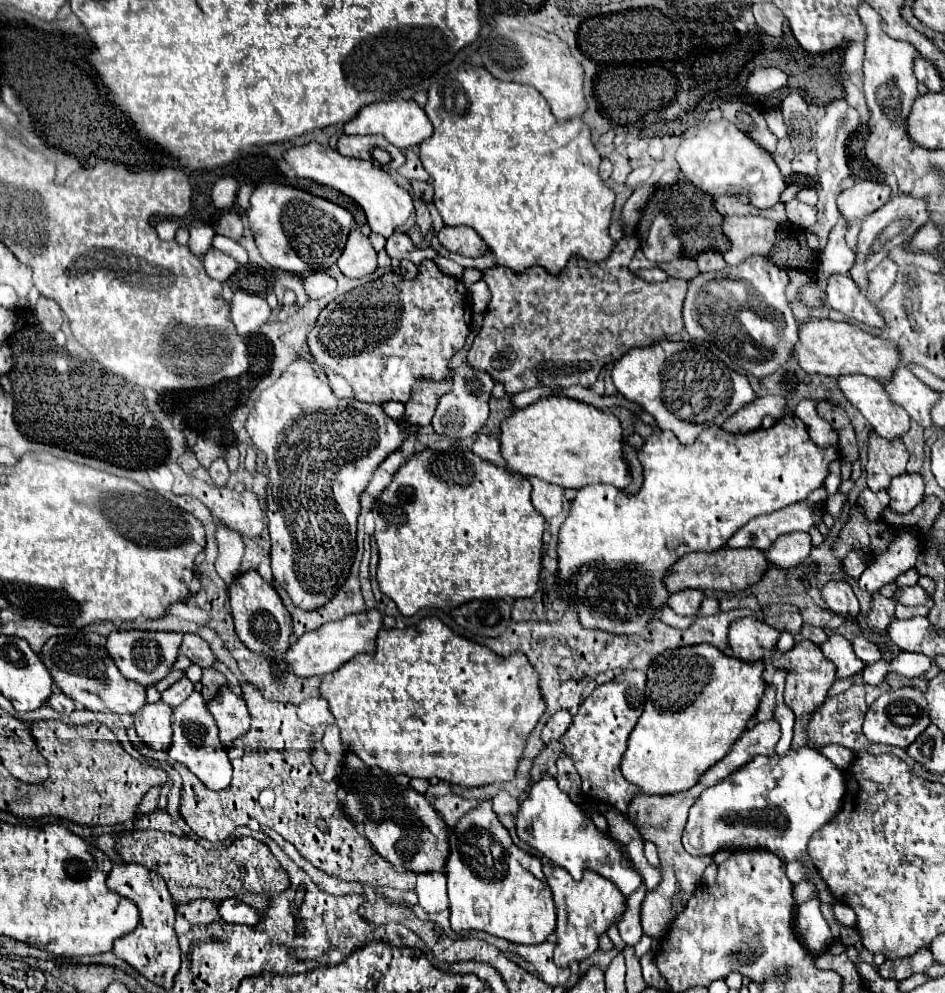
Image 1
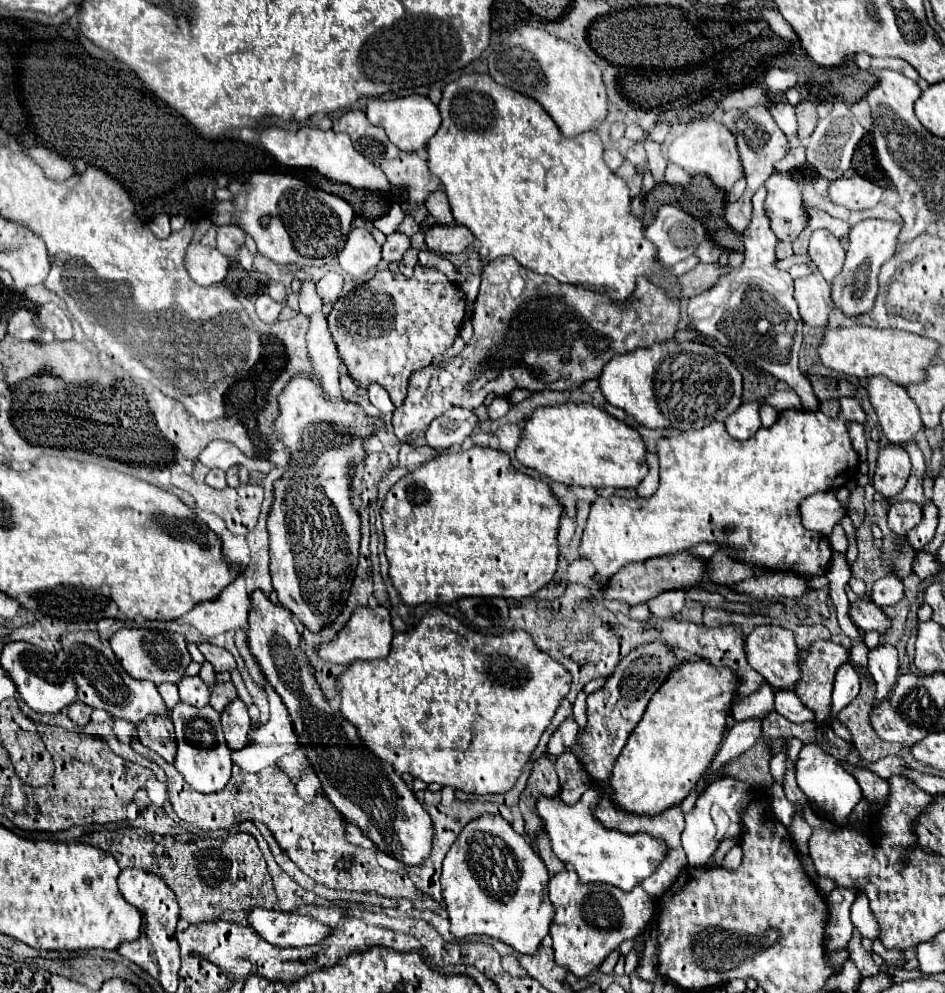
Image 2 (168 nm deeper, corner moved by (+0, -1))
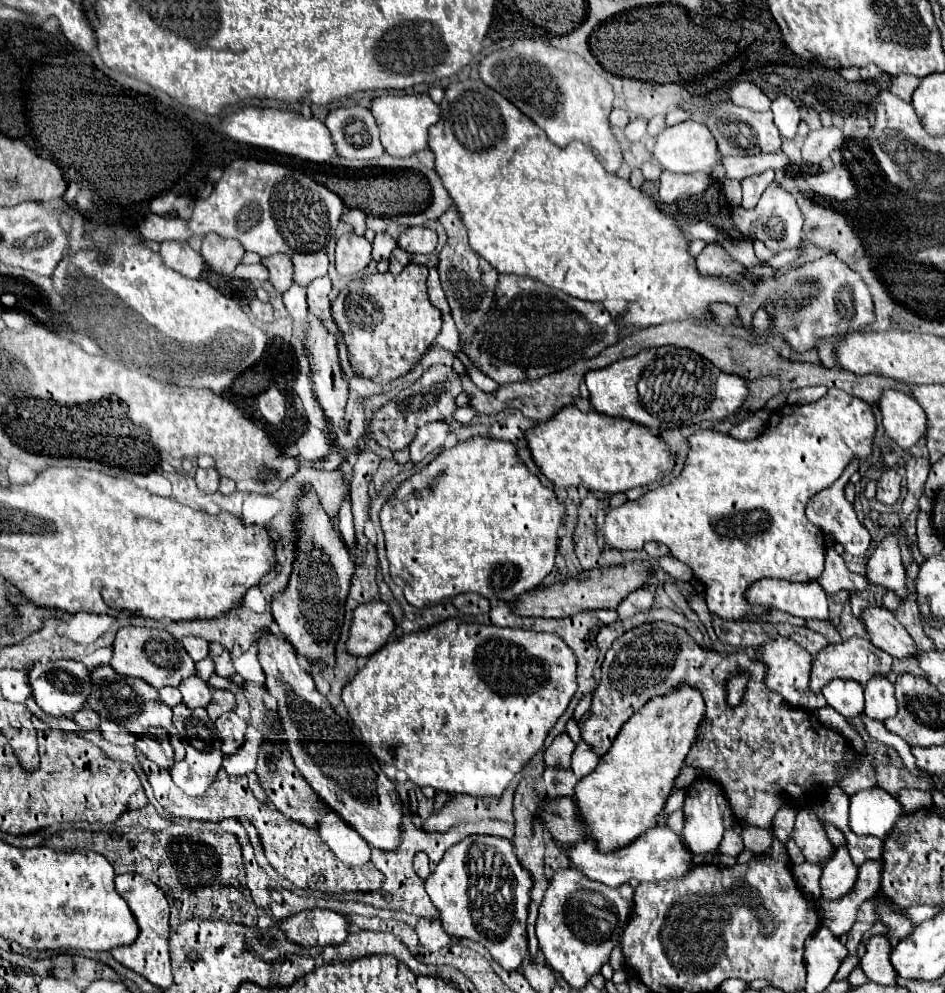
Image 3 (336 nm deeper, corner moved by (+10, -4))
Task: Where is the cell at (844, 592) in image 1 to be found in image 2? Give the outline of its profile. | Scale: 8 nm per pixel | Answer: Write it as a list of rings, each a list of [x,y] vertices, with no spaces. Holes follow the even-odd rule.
[[[863,599],[853,601],[849,605],[849,617],[851,617],[853,625],[857,625],[863,631],[871,631],[873,629],[873,631],[883,633],[885,629],[889,629],[889,621],[887,621],[885,613],[871,601],[863,601]],[[871,621],[873,621],[873,627],[869,627]]]

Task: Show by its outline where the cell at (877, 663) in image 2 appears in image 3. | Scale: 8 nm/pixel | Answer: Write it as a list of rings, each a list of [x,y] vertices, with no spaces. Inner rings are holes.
[[[875,676],[865,686],[865,712],[867,718],[885,722],[887,718],[893,718],[897,710],[895,702],[895,688],[889,680],[883,676]]]

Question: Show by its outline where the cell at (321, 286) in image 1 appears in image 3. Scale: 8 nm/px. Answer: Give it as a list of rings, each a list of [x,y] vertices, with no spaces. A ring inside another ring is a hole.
[[[321,276],[315,278],[309,286],[307,286],[307,302],[309,302],[309,312],[317,318],[329,320],[331,318],[331,280],[329,276]]]

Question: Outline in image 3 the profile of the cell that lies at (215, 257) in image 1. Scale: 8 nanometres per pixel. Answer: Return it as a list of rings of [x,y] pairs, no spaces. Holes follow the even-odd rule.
[[[183,240],[161,242],[161,258],[169,268],[173,268],[175,272],[179,272],[187,278],[199,278],[203,268],[205,268],[205,262],[203,262],[201,254],[197,254]]]

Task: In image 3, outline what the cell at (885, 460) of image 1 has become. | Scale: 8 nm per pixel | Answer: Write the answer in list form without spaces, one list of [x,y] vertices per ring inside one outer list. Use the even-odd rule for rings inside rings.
[[[887,470],[877,484],[877,500],[883,504],[895,504],[901,494],[901,476],[895,470]]]

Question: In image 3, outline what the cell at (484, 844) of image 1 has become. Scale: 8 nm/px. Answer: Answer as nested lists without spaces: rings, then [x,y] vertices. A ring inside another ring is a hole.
[[[469,836],[459,844],[451,846],[425,882],[427,894],[431,896],[433,904],[441,914],[443,930],[453,938],[465,938],[481,944],[483,948],[487,948],[493,960],[499,962],[499,966],[505,970],[517,970],[529,956],[525,922],[531,886],[533,886],[531,874],[519,864],[513,852],[513,844],[497,836]]]

